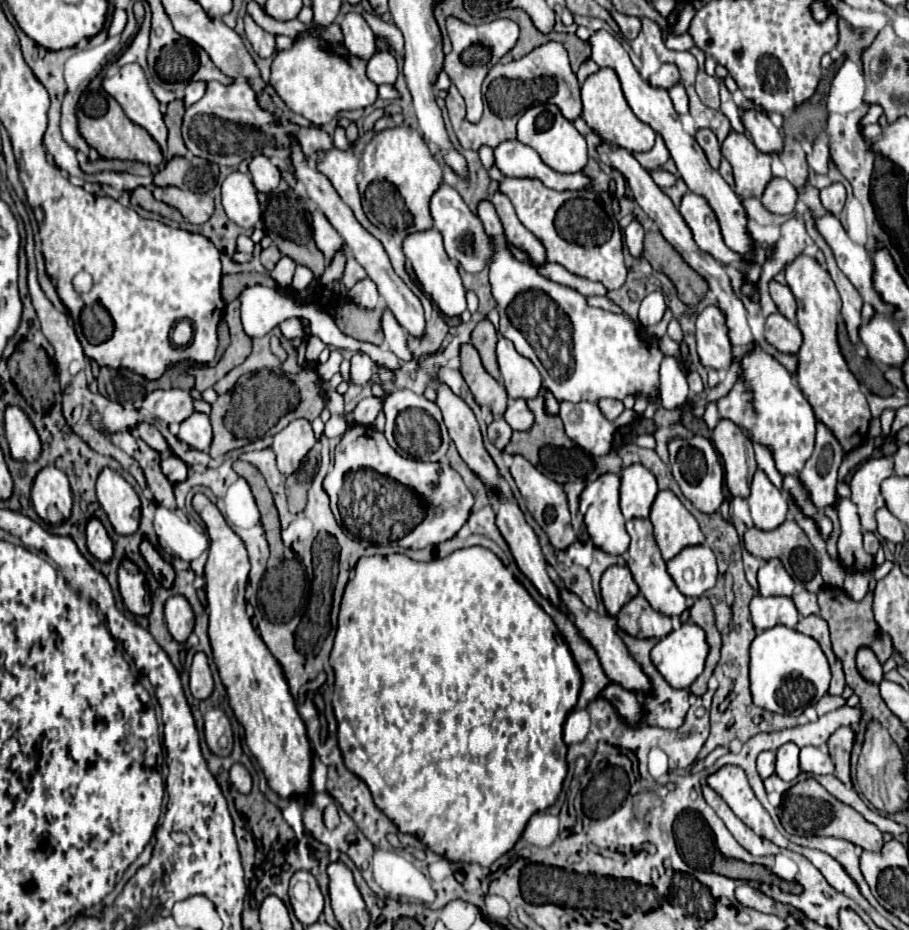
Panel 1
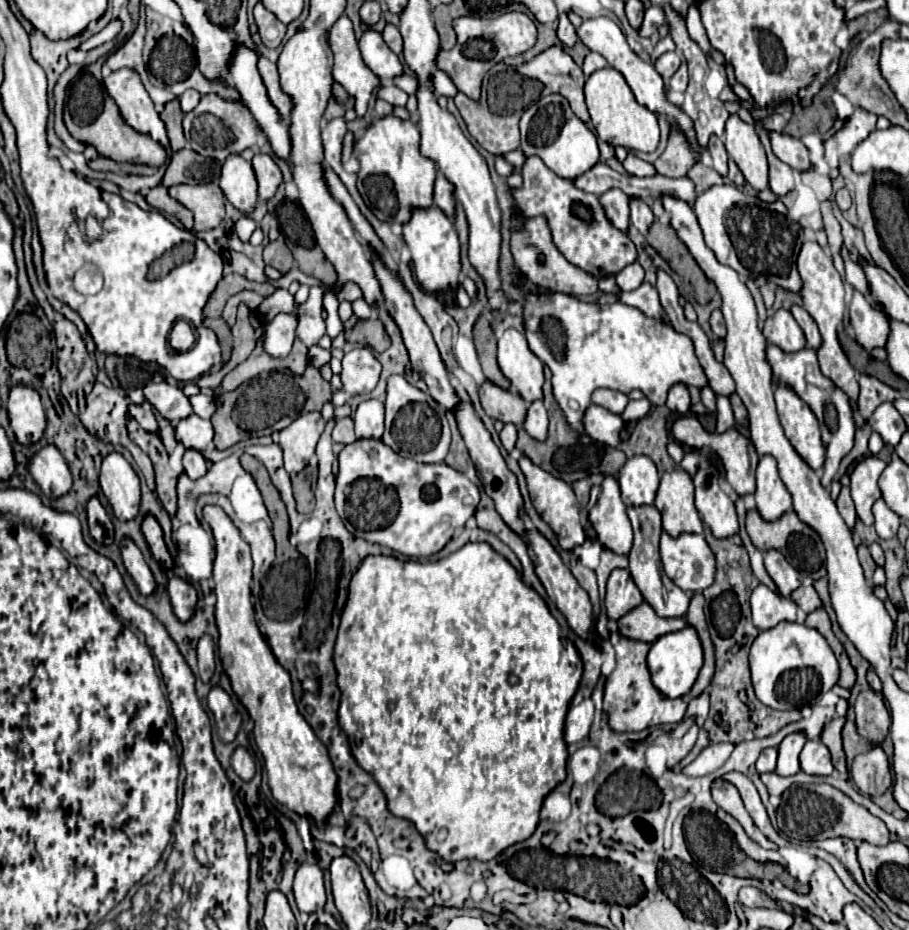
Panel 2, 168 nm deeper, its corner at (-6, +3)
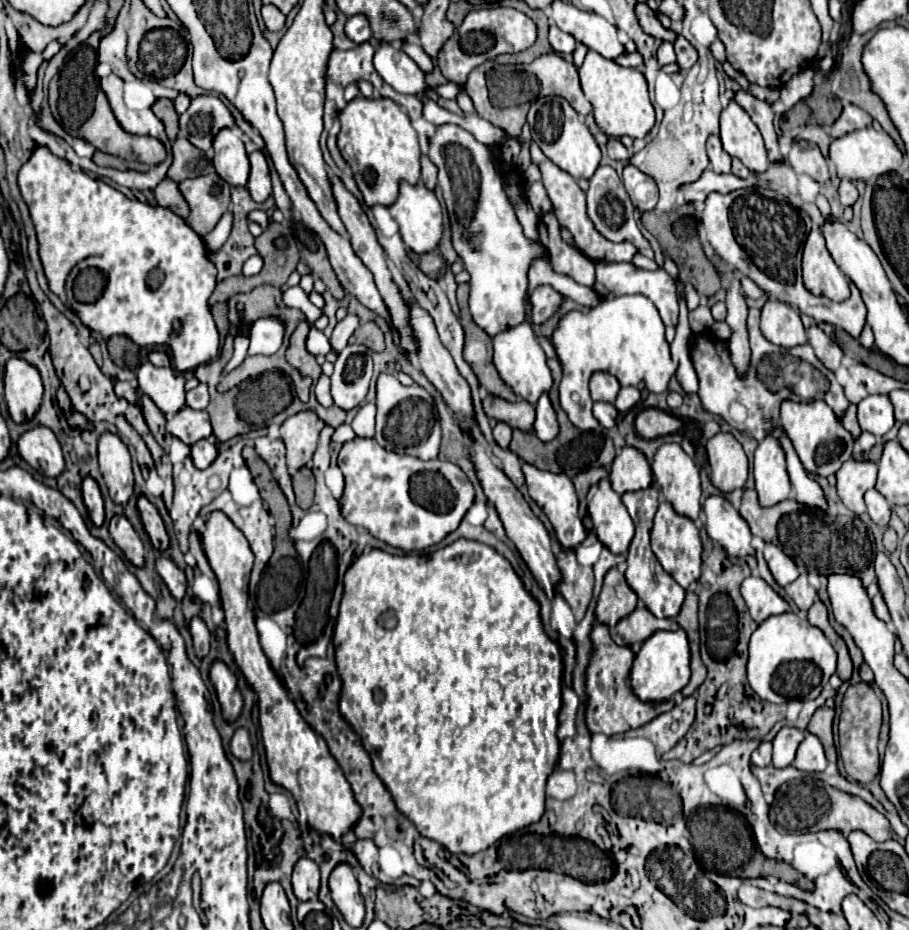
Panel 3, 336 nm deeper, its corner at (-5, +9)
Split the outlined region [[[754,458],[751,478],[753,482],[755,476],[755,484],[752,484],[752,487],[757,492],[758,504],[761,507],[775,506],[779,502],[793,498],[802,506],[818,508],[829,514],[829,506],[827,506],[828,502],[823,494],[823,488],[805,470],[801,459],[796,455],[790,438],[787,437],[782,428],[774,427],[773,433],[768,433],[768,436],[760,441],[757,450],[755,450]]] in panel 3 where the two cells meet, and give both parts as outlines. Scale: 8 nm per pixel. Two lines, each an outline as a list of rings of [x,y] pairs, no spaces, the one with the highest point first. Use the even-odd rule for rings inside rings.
[[[779,426],[774,427],[773,434],[776,434],[779,445],[785,451],[786,469],[792,486],[792,498],[802,506],[808,508],[818,508],[829,514],[829,506],[823,488],[817,483],[817,480],[811,478],[808,474],[799,456],[796,455],[790,438]]]
[[[768,433],[768,436],[760,441],[754,454],[751,478],[755,476],[755,484],[752,484],[758,495],[758,504],[767,508],[775,506],[792,498],[792,486],[786,469],[785,451],[779,445],[776,434]]]

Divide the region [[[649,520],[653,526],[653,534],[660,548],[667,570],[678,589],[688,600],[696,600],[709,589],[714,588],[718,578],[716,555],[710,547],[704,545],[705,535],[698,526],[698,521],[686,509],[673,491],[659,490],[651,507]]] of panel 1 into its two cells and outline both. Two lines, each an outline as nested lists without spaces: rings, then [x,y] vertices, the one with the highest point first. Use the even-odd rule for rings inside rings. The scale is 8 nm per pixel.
[[[659,490],[649,520],[658,548],[666,561],[673,560],[682,549],[705,543],[705,535],[698,521],[673,491]]]
[[[702,544],[682,549],[666,565],[679,591],[693,601],[716,585],[719,574],[716,563],[716,555],[712,549]]]

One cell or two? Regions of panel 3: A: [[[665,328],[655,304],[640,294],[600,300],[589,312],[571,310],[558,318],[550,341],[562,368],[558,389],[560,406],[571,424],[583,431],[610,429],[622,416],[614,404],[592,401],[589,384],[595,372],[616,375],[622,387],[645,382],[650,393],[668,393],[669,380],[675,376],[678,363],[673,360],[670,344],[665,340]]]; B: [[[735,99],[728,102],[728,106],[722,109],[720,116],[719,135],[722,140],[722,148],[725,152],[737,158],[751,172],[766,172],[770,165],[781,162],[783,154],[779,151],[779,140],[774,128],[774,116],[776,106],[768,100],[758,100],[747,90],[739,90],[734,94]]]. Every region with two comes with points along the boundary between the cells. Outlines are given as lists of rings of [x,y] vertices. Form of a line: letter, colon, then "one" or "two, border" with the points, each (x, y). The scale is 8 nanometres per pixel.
A: two, border (593, 402), (591, 404), (591, 413), (599, 429)
B: two, border (734, 100), (759, 130), (770, 164)

